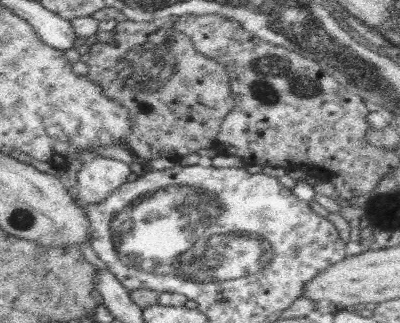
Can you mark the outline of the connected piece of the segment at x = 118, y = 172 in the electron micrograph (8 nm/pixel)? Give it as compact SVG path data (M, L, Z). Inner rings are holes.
M93 155L84 160L76 173L77 194L88 203L98 203L126 182L130 166L122 161Z

